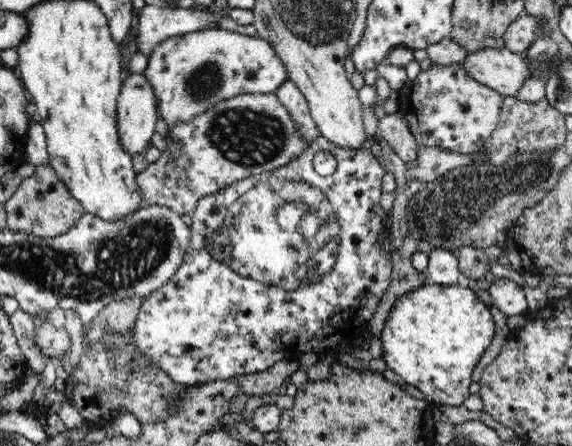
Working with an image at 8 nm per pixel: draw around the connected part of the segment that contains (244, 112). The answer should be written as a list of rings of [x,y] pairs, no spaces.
[[[276,93],[239,94],[229,100],[221,100],[205,110],[205,114],[199,114],[191,122],[175,124],[168,132],[165,137],[167,149],[162,152],[157,162],[150,164],[137,175],[137,186],[138,191],[142,192],[141,199],[144,204],[167,206],[180,216],[191,216],[201,198],[213,195],[243,179],[267,175],[268,172],[301,157],[301,154],[310,148]]]

